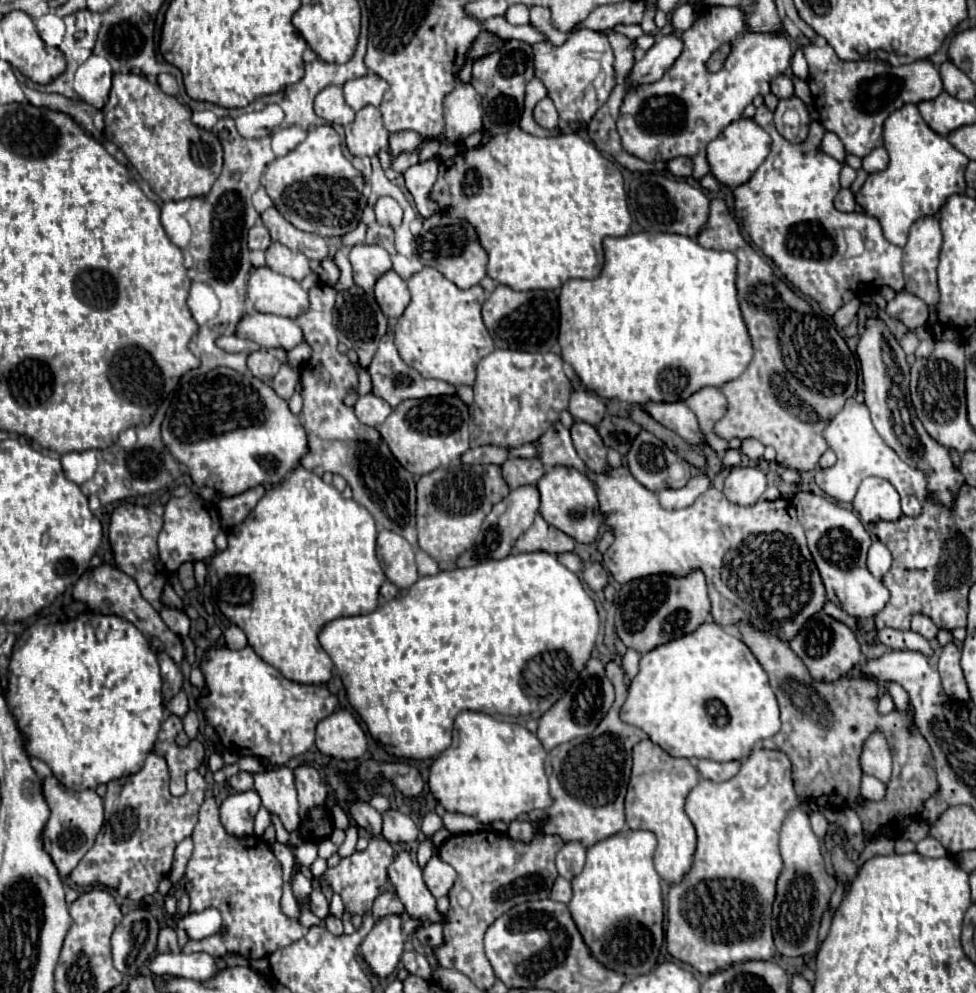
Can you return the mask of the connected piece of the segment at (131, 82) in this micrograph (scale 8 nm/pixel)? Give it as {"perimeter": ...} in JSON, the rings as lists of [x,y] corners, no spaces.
{"perimeter":[[[114,74],[110,98],[102,108],[104,112],[104,136],[114,142],[124,156],[132,162],[138,174],[150,184],[150,188],[164,200],[184,200],[192,196],[204,196],[210,192],[212,184],[222,170],[222,146],[216,134],[206,132],[192,124],[192,110],[180,104],[174,96],[168,96],[160,90],[158,84],[148,82],[140,74]]]}

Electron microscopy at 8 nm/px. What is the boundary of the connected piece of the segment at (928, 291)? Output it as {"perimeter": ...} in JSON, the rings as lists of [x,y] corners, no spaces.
{"perimeter":[[[926,216],[916,220],[910,226],[908,242],[904,246],[902,266],[904,266],[904,278],[906,278],[906,292],[922,298],[928,306],[934,306],[938,302],[938,280],[936,280],[936,266],[938,266],[938,254],[942,246],[942,232],[940,224],[934,216]]]}

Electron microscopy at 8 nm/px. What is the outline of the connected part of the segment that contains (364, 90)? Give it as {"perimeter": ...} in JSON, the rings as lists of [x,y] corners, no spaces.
{"perimeter":[[[368,72],[366,76],[348,80],[344,84],[344,98],[352,110],[360,110],[368,104],[380,106],[386,90],[388,90],[388,82],[372,72]]]}

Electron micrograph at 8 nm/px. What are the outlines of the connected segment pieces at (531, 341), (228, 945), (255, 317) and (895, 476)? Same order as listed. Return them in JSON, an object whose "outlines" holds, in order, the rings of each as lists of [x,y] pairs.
{"outlines":[[[[500,284],[484,302],[482,318],[496,348],[548,352],[558,338],[558,302],[554,292],[546,290],[518,292]]],[[[210,796],[204,800],[202,808],[200,808],[200,818],[198,824],[192,832],[192,840],[194,840],[194,852],[188,860],[186,866],[186,874],[184,874],[184,888],[186,892],[190,890],[190,912],[202,912],[204,908],[216,908],[222,914],[224,926],[226,926],[226,934],[220,940],[220,946],[204,946],[204,940],[198,948],[198,944],[194,948],[184,948],[184,952],[210,952],[212,956],[224,956],[226,952],[236,952],[242,954],[244,958],[252,960],[252,958],[266,958],[272,952],[286,948],[288,944],[300,940],[302,936],[302,926],[294,920],[264,920],[266,918],[274,918],[278,914],[280,908],[280,862],[274,858],[270,846],[260,838],[246,838],[246,840],[236,840],[232,836],[226,834],[224,826],[220,824],[218,818],[218,804],[216,800]]],[[[246,314],[238,322],[236,336],[252,340],[262,348],[284,348],[290,350],[302,342],[302,330],[292,318],[274,314]]],[[[850,398],[846,402],[846,406],[842,408],[842,412],[838,412],[826,426],[824,438],[826,438],[826,442],[830,442],[830,448],[834,450],[838,460],[832,468],[826,468],[826,470],[820,468],[816,472],[816,486],[832,500],[852,502],[860,482],[866,476],[878,476],[878,478],[888,480],[898,490],[900,496],[916,496],[922,502],[928,498],[926,476],[918,468],[912,468],[906,462],[902,462],[898,458],[898,454],[890,446],[884,444],[884,440],[878,436],[878,432],[874,430],[872,422],[870,422],[866,404],[856,404],[856,400]]]]}

